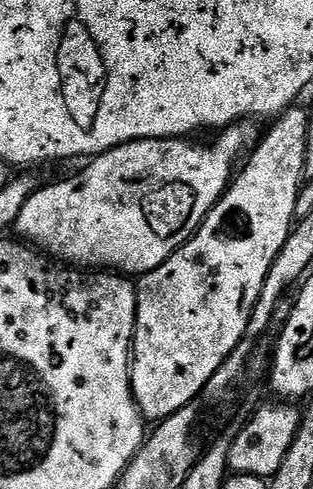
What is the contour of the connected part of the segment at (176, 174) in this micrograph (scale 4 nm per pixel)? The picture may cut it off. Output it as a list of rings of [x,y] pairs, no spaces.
[[[230,126],[215,136],[218,137],[214,145],[193,144],[190,138],[132,140],[103,152],[93,157],[83,172],[35,190],[20,210],[16,232],[23,236],[19,236],[23,241],[49,254],[55,261],[86,270],[113,270],[130,278],[141,278],[156,270],[156,266],[192,239],[214,203],[230,187],[236,172],[234,163],[242,151],[247,151],[246,132],[242,126]]]

